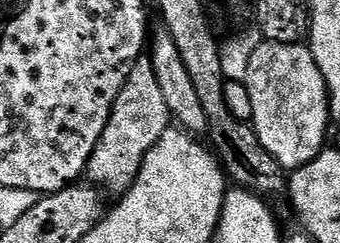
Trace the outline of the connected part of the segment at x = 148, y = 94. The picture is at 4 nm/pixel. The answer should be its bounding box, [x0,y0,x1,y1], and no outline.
[85,58,172,197]

